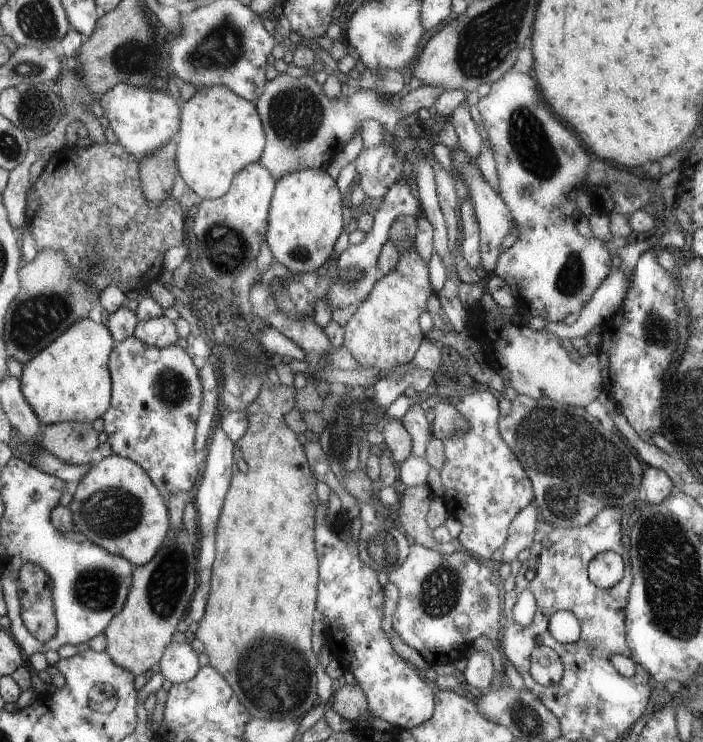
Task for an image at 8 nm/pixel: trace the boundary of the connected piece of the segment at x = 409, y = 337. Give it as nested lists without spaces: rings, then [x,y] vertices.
[[[401,244],[399,247],[406,252],[400,255],[396,270],[381,275],[372,292],[344,326],[344,348],[362,366],[390,370],[405,365],[414,358],[424,339],[418,318],[427,310],[428,297],[432,293],[429,264],[414,245]]]

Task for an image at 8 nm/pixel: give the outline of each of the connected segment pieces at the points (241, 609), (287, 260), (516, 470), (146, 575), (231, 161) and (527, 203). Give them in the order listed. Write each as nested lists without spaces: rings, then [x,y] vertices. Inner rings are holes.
[[[264,381],[258,396],[247,406],[245,411],[248,415],[248,430],[246,434],[237,440],[234,445],[233,457],[235,465],[232,466],[232,478],[228,492],[226,493],[222,510],[219,516],[217,532],[215,534],[216,550],[215,560],[211,568],[211,590],[207,600],[206,616],[198,623],[198,629],[194,637],[198,638],[205,646],[205,654],[208,655],[209,664],[223,675],[232,690],[239,695],[240,702],[248,706],[247,710],[252,717],[270,720],[298,720],[304,716],[316,702],[316,656],[312,652],[312,624],[314,624],[314,606],[316,606],[316,588],[319,588],[318,580],[318,557],[314,550],[314,510],[318,509],[316,502],[316,478],[308,466],[308,458],[302,450],[302,444],[296,438],[296,431],[288,426],[287,413],[294,408],[297,389],[284,384],[268,384]]]
[[[302,168],[294,174],[288,174],[278,180],[275,196],[272,197],[271,220],[268,222],[268,247],[273,258],[295,274],[316,272],[333,254],[334,243],[344,230],[342,216],[342,194],[336,186],[336,180],[324,172],[324,168]]]
[[[478,388],[478,392],[463,393],[455,408],[468,420],[471,428],[462,436],[443,440],[446,460],[439,470],[444,486],[442,498],[451,515],[462,524],[458,537],[460,544],[470,554],[486,560],[507,542],[508,526],[516,514],[532,502],[532,481],[500,434],[498,398],[490,390]]]
[[[182,528],[176,534],[167,534],[156,556],[147,564],[137,566],[123,610],[105,629],[105,651],[116,666],[122,666],[135,677],[154,669],[172,642],[176,624],[191,606],[196,580],[196,550],[188,531]]]
[[[207,86],[197,89],[182,106],[183,121],[177,138],[179,150],[176,162],[180,176],[194,193],[203,199],[224,196],[236,174],[260,160],[267,146],[263,119],[253,102],[234,94],[227,86]]]
[[[519,70],[508,71],[498,81],[491,84],[488,95],[478,101],[478,110],[488,132],[491,150],[496,161],[499,195],[507,202],[508,210],[514,218],[513,233],[498,257],[494,275],[500,276],[508,283],[517,306],[528,310],[531,317],[540,316],[546,322],[560,322],[568,314],[580,313],[590,302],[590,298],[603,280],[610,274],[612,254],[610,244],[597,237],[586,238],[576,230],[576,220],[562,212],[556,206],[574,206],[576,192],[582,190],[590,158],[582,148],[574,132],[570,132],[560,120],[548,114],[548,104],[538,94],[534,78]]]

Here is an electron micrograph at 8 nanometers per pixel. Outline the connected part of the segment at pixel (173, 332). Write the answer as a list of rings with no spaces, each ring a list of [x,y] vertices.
[[[165,315],[152,320],[139,321],[133,336],[148,343],[148,346],[159,349],[170,345],[178,345],[180,339],[175,322]]]

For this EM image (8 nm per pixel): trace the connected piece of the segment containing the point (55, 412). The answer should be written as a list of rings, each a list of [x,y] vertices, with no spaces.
[[[84,319],[26,365],[21,378],[24,394],[44,426],[68,421],[92,423],[103,418],[111,406],[110,358],[114,339],[106,325]]]

